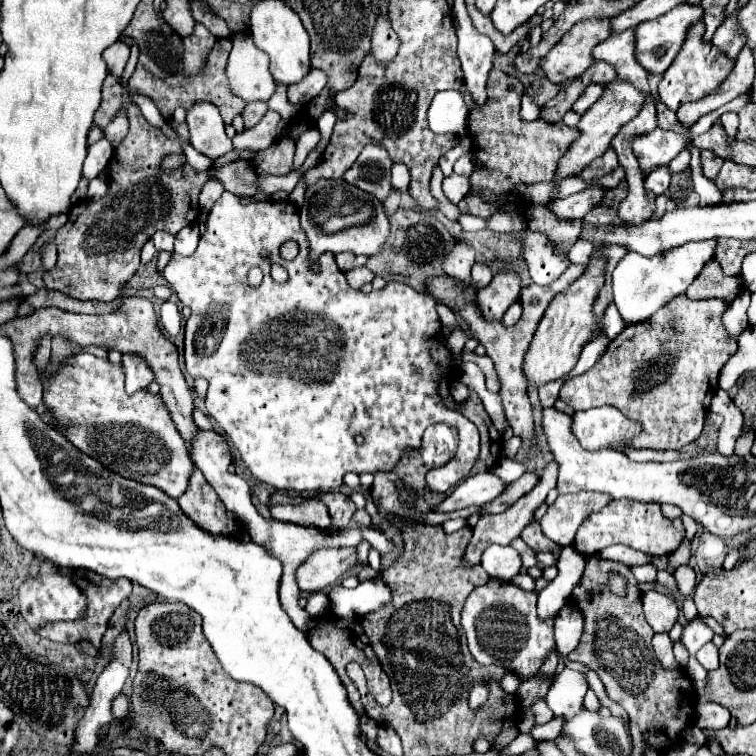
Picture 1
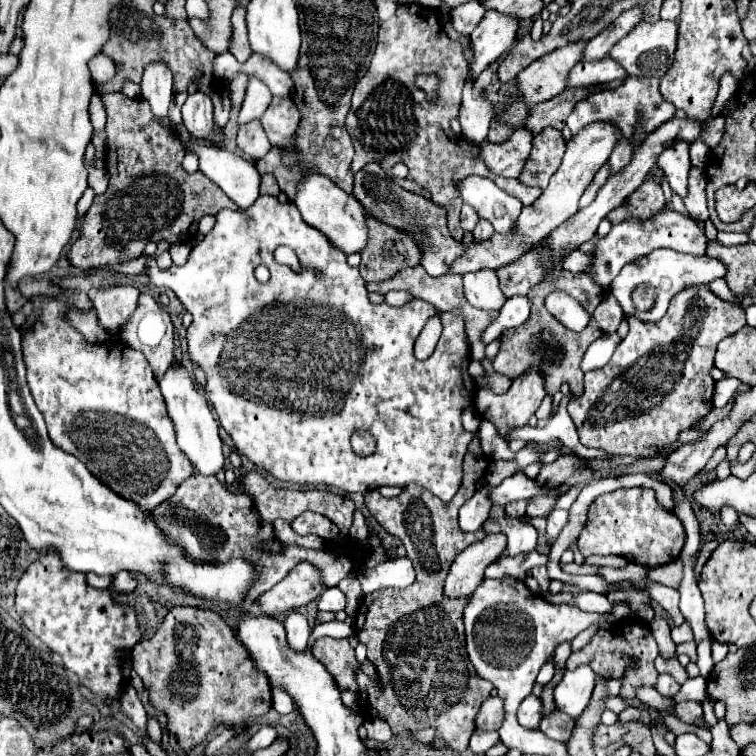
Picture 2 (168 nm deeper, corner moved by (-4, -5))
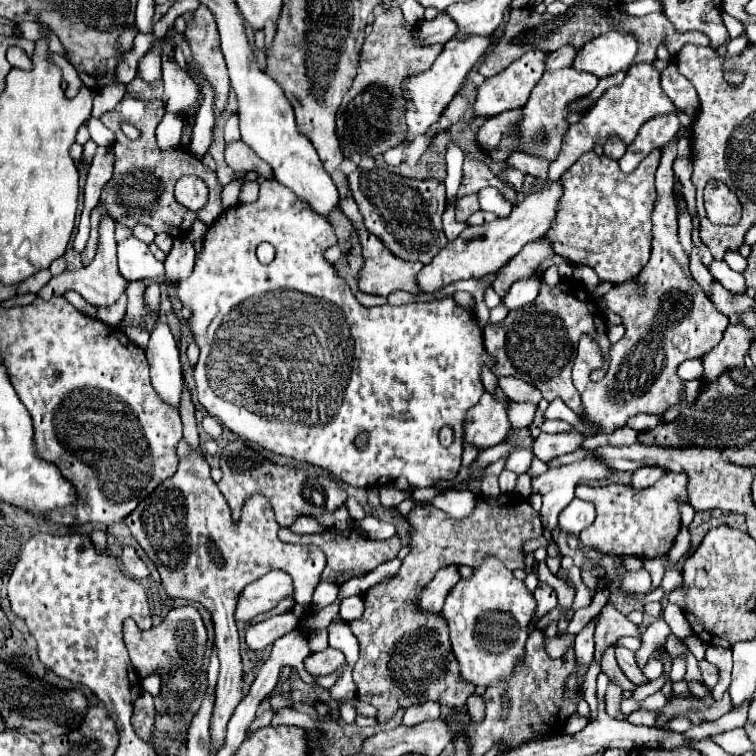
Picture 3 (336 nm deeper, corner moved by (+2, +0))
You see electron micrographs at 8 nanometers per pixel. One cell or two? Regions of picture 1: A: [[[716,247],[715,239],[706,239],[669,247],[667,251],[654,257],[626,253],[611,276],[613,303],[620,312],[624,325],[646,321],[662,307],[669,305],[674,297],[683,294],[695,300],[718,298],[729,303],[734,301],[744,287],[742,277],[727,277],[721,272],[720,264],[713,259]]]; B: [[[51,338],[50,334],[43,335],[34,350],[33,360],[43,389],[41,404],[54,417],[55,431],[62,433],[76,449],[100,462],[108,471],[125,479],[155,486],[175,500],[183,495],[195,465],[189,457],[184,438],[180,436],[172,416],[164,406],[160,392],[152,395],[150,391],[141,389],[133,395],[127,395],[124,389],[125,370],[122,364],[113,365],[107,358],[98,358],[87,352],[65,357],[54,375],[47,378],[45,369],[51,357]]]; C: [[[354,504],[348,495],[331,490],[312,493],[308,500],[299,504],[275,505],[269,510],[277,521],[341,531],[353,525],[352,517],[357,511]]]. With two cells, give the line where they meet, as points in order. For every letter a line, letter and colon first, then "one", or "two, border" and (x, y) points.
A: two, border (712, 257), (702, 268), (699, 275), (687, 287), (686, 293)
B: one
C: two, border (310, 496), (319, 500), (327, 509), (331, 530)

